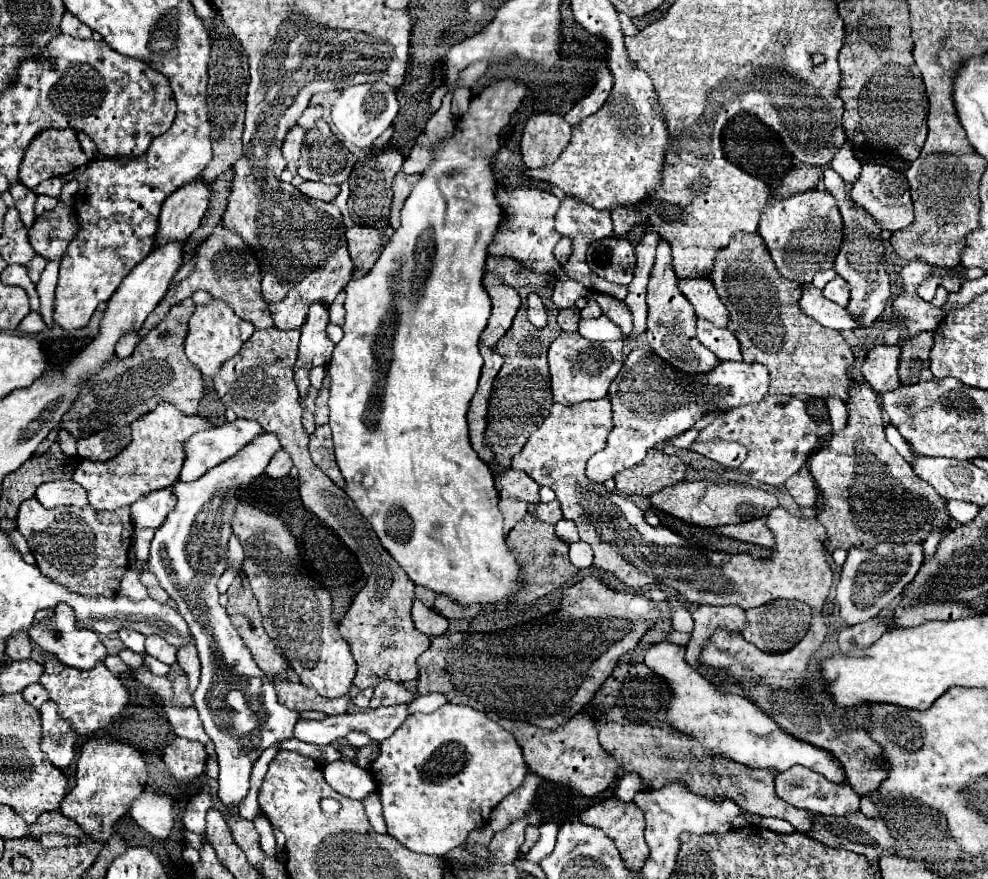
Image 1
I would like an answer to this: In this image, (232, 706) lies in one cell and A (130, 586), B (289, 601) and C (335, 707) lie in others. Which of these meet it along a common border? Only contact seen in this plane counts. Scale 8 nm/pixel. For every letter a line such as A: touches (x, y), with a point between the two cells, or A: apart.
A: touches (134, 569)
B: touches (233, 517)
C: touches (278, 700)

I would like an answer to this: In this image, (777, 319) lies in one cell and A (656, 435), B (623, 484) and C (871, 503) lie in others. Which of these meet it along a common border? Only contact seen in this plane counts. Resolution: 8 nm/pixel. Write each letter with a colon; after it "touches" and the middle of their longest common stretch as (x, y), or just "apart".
A: touches (764, 367)
B: apart
C: touches (849, 392)

